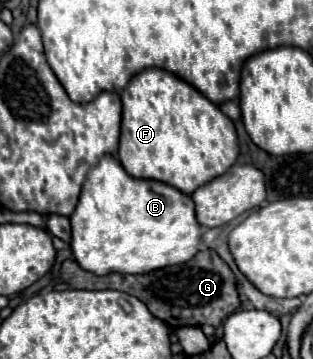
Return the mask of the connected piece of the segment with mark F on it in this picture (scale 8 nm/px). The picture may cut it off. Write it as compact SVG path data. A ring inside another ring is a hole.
M162 68L136 74L122 90L122 136L118 158L134 178L166 182L184 194L226 172L238 158L232 120L202 92Z

